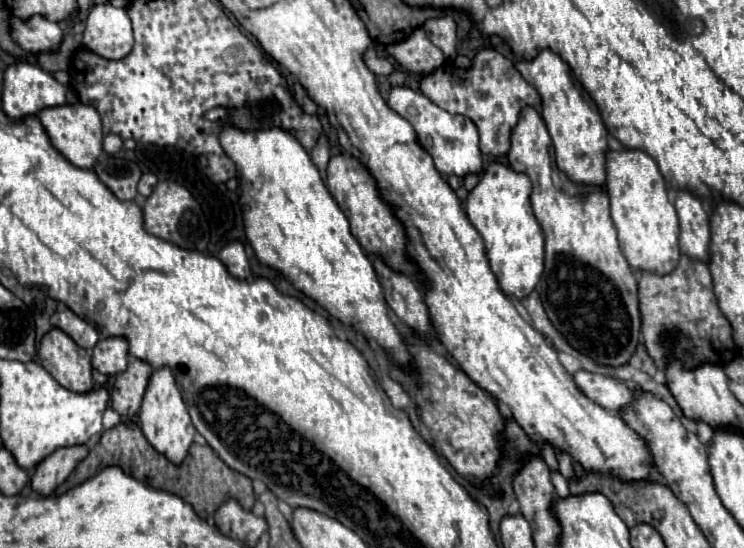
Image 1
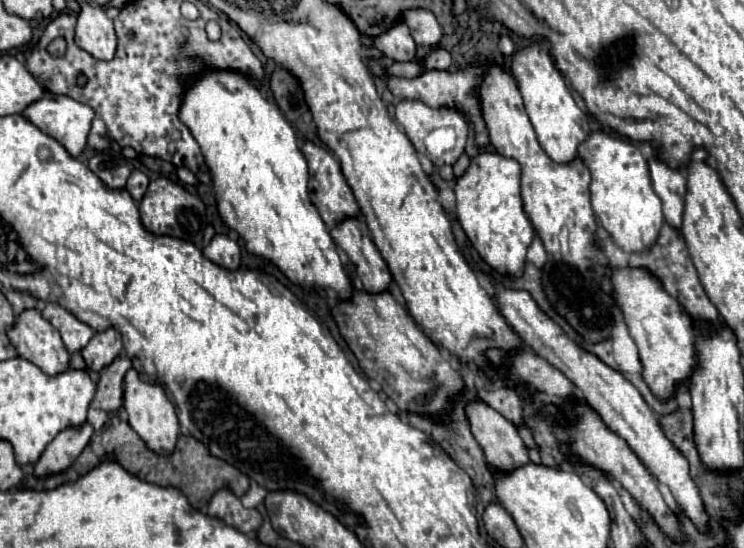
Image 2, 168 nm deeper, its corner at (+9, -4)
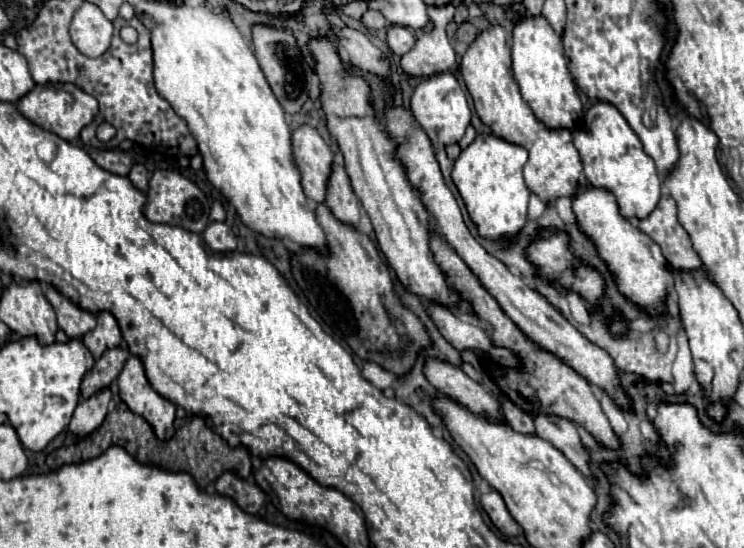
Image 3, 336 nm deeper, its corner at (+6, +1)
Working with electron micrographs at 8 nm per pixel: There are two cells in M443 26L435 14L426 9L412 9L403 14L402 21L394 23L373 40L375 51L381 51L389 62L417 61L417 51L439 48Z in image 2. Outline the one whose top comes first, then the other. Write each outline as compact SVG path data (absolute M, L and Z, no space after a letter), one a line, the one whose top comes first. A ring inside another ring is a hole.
M412 9L403 14L403 22L409 26L415 44L425 51L439 48L443 38L443 26L435 14L426 9Z
M402 21L394 23L391 29L385 31L373 40L375 51L381 51L389 62L417 61L417 51L409 26Z

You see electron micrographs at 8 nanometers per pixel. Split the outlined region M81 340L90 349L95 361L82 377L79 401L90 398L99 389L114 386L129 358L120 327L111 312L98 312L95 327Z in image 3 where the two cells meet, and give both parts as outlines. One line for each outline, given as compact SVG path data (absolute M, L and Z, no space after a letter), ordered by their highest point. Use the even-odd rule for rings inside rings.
M98 312L95 327L86 332L82 339L95 359L111 348L121 347L124 344L123 336L116 318L111 312Z
M121 346L106 350L95 359L94 365L82 377L79 401L90 398L99 389L114 386L127 358L129 351Z

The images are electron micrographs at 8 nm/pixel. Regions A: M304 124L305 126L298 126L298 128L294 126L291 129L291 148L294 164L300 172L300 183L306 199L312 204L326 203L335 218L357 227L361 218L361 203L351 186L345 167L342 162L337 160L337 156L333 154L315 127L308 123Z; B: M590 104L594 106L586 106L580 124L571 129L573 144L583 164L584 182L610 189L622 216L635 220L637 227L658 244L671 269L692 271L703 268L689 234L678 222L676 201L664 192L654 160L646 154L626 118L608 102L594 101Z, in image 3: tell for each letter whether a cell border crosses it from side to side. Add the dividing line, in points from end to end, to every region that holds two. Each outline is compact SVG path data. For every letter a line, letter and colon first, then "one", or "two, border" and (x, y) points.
A: two, border (336, 159), (329, 169), (329, 175), (325, 183), (324, 201)
B: two, border (664, 192), (659, 197), (656, 205), (644, 217), (635, 220)

